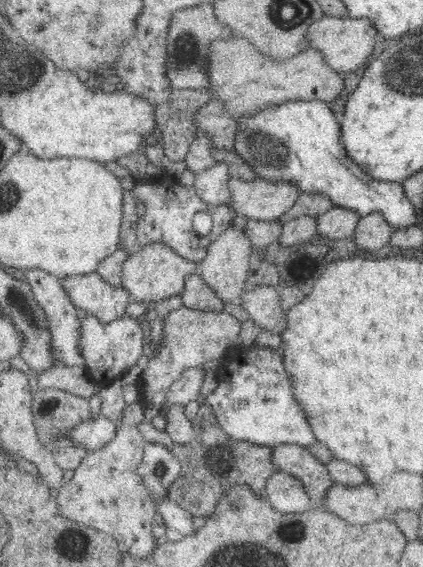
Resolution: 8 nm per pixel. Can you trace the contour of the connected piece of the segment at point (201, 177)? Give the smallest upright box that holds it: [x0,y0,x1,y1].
[194,163,230,206]

